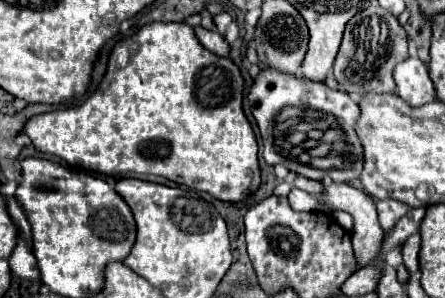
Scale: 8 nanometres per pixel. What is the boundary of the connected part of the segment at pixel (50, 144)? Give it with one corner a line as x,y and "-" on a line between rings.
150,23
144,25
136,35
132,37
124,37
119,41
110,55
108,61
108,71
104,81
100,83
100,87
94,91
94,95
88,97
86,103
72,107
72,109
62,109
62,111
50,111
50,113
42,113
32,117
26,125
24,125
24,133
32,139
34,147
42,153
52,153
60,159
64,159
72,169
82,167
88,171
96,171
102,175
116,175
116,173
138,173
138,175
158,175
164,177
176,185
186,185
190,189
198,189
198,191
206,191
216,199
222,201
232,201
238,203
244,197
252,195
258,187
260,187
260,163
258,163
258,143
256,143
256,135
252,131
250,121
244,115
244,107
242,107
242,93
244,93
244,77
242,71
238,69
238,65
228,59
228,57
218,57
214,53
210,53
208,49
202,49
200,41
194,37
194,27
190,27
188,23

